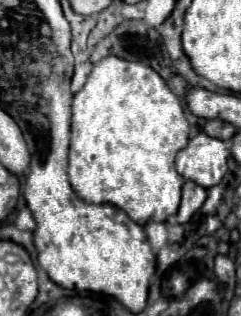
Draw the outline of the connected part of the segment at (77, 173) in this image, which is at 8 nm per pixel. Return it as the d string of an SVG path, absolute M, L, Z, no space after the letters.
M108 55L94 63L86 85L72 101L72 139L68 177L76 195L88 203L110 203L126 211L140 225L148 221L166 221L178 211L184 177L174 167L176 153L188 145L190 124L186 121L181 100L170 91L164 79L140 61L126 61Z

